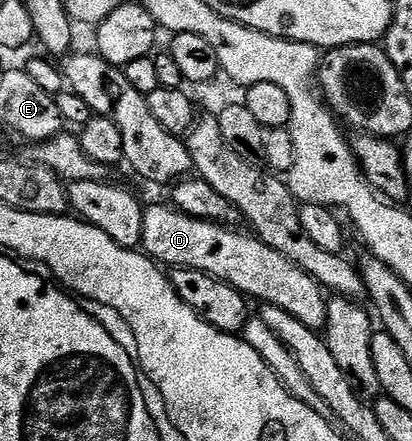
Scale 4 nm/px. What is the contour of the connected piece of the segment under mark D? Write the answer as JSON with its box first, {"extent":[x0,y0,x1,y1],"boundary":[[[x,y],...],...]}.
{"extent":[142,205,328,331],"boundary":[[[148,205],[145,209],[142,249],[148,258],[167,268],[184,266],[200,270],[237,288],[248,299],[260,298],[260,303],[297,316],[297,320],[309,328],[322,331],[326,327],[328,299],[325,291],[297,264],[281,256],[281,252],[273,252],[273,248],[266,246],[254,233],[242,234],[235,230],[239,228],[221,222],[206,222],[176,210],[174,205],[166,205]]]}

